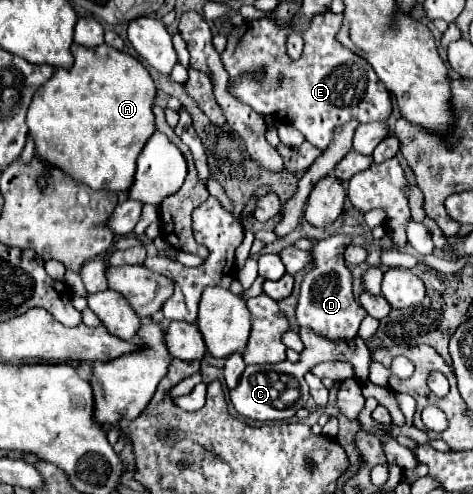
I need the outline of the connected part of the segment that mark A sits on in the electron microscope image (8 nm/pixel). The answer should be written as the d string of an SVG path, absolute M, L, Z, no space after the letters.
M72 45L74 65L72 69L56 69L54 77L38 89L34 101L30 103L26 125L28 135L36 145L36 155L40 161L60 169L72 181L84 183L90 189L106 189L114 193L126 193L134 183L136 159L144 143L154 133L154 113L152 103L156 97L156 87L146 67L124 51L100 45L98 49L86 49Z

